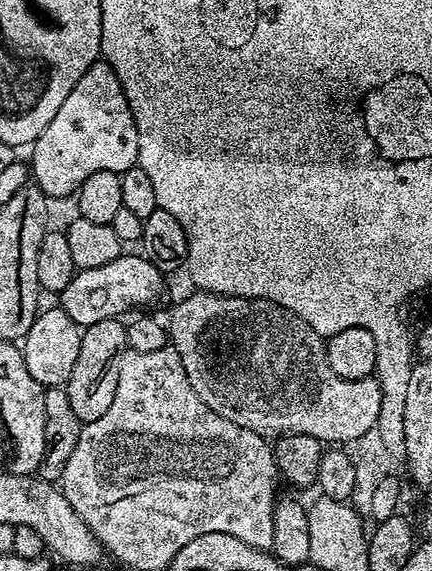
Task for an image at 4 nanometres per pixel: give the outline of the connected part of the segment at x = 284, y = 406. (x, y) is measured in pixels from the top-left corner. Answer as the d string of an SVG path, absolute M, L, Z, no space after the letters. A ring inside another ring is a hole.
M197 291L192 294L187 296L186 299L179 300L174 305L169 319L167 318L169 341L179 353L179 361L183 361L183 369L187 373L187 381L191 381L191 389L195 389L195 393L199 393L199 401L203 401L203 405L207 405L212 411L219 413L219 417L223 417L243 429L251 429L257 435L268 436L270 434L269 427L274 427L277 433L291 431L307 433L318 439L322 445L349 445L345 443L353 443L356 439L363 438L368 431L370 434L376 428L379 405L381 404L381 390L376 378L344 379L338 375L334 376L327 365L327 357L325 356L326 340L319 333L315 333L315 329L311 329L311 325L307 325L307 321L303 321L303 317L295 317L295 313L283 309L283 305L275 305L266 299L211 295L208 291Z

